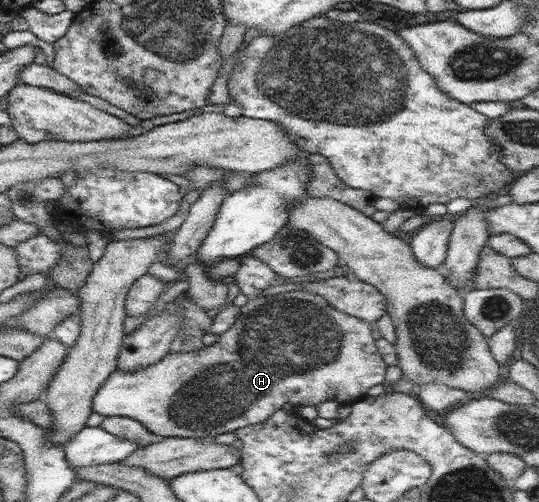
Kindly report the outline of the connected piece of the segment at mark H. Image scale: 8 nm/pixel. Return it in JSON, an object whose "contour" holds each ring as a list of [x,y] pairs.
{"contour":[[[296,290],[276,295],[258,295],[255,298],[250,298],[246,305],[239,308],[239,314],[235,323],[221,333],[217,342],[211,346],[204,346],[195,351],[177,352],[175,354],[167,352],[161,361],[141,366],[135,370],[115,370],[107,381],[97,390],[93,397],[93,412],[100,413],[105,416],[125,416],[135,421],[139,421],[145,425],[147,429],[157,437],[216,437],[225,432],[233,432],[236,429],[247,427],[253,424],[261,423],[268,419],[277,409],[280,409],[285,403],[290,403],[295,407],[303,405],[314,405],[323,401],[337,401],[340,405],[352,404],[366,397],[368,389],[374,385],[386,383],[386,373],[388,365],[379,353],[376,346],[376,340],[371,334],[373,325],[361,318],[353,315],[348,315],[343,311],[332,307],[325,298],[318,296],[309,290]]]}

